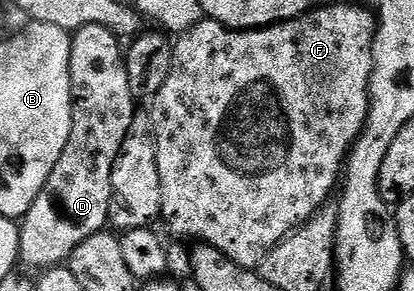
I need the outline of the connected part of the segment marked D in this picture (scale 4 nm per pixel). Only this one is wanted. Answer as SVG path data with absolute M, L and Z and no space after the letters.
M97 25L77 29L71 38L70 135L58 163L54 163L54 171L50 171L50 179L46 179L46 187L42 187L38 199L34 199L30 211L19 222L20 261L39 271L63 266L78 243L108 225L110 175L132 123L134 102L126 79L121 42L109 29Z

